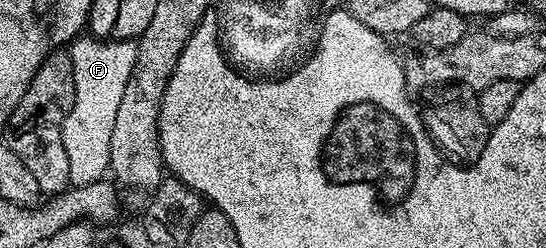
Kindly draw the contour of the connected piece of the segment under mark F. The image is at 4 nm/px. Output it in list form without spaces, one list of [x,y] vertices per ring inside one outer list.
[[[82,34],[69,45],[74,71],[74,101],[68,118],[62,123],[64,150],[68,150],[71,181],[91,184],[110,172],[112,125],[116,122],[116,109],[124,98],[124,86],[136,66],[138,46],[134,40],[111,40]]]

